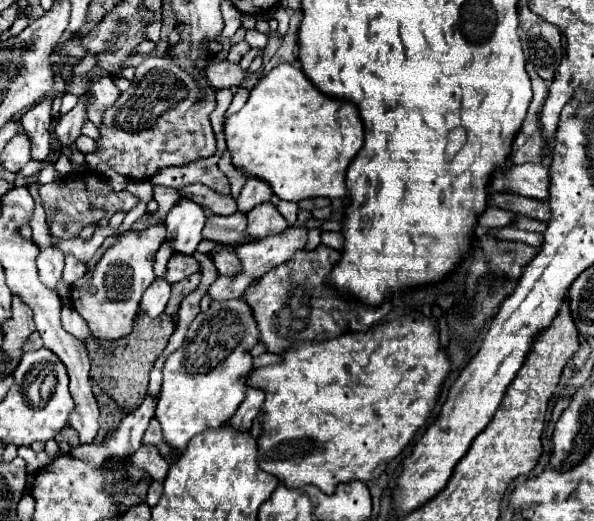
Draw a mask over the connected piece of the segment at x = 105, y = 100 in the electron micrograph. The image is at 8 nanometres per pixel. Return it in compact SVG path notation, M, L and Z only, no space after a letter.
M108 76L94 78L90 82L90 90L92 90L94 100L88 106L88 120L94 122L100 128L100 120L102 120L104 108L110 108L110 104L116 102L116 96L120 96L120 90L116 88L116 84Z

